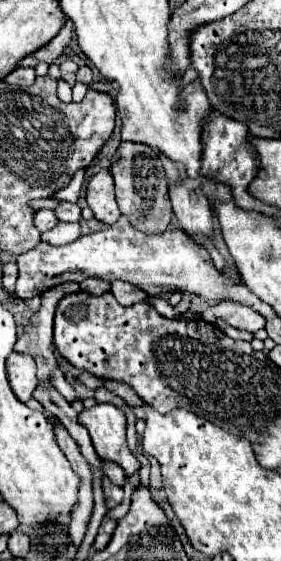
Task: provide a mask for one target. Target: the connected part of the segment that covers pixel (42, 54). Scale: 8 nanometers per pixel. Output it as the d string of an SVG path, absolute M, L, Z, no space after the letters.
M66 20L64 26L62 26L62 30L60 30L46 46L42 46L42 48L36 50L34 54L26 56L26 58L20 62L20 66L36 66L38 62L46 62L46 64L54 62L54 60L64 52L64 48L68 46L68 42L70 42L70 38L72 38L72 28L74 28L72 22Z

